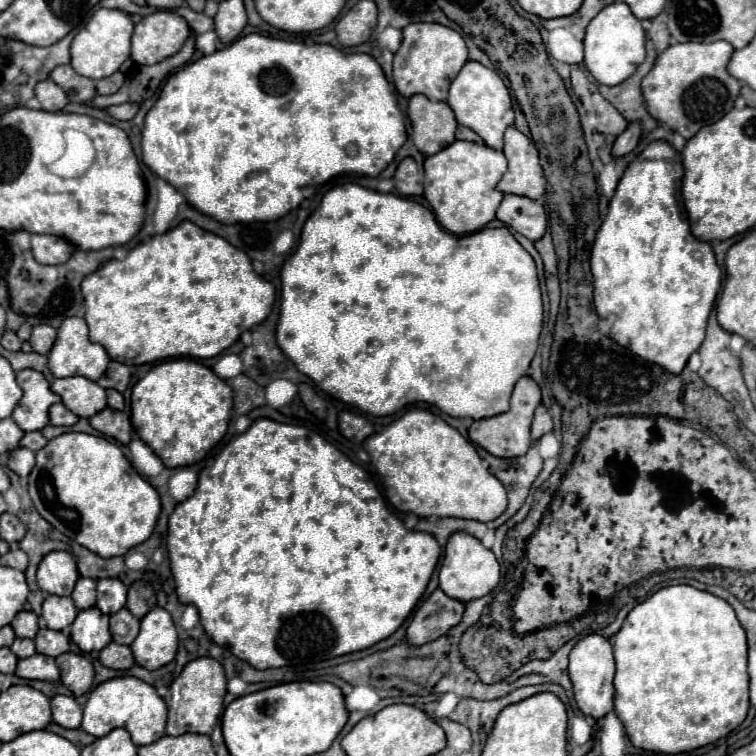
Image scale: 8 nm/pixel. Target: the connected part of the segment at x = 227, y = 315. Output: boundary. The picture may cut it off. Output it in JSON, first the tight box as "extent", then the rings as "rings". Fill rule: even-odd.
{"extent":[82,220,276,366],"rings":[[[186,220],[186,222],[180,222],[178,226],[170,228],[166,234],[152,236],[150,240],[138,244],[136,248],[132,248],[128,252],[128,256],[124,260],[114,260],[112,258],[102,268],[98,268],[96,272],[88,274],[82,280],[82,296],[84,296],[84,308],[86,308],[86,316],[84,318],[86,318],[86,324],[90,328],[90,340],[102,344],[112,360],[128,364],[128,366],[132,366],[132,364],[138,366],[138,364],[158,362],[158,360],[166,360],[166,358],[180,358],[180,356],[186,356],[186,358],[214,358],[214,356],[218,356],[222,350],[232,346],[240,338],[240,334],[244,330],[250,330],[252,326],[256,326],[262,320],[266,320],[266,316],[272,310],[272,304],[274,304],[274,298],[276,298],[276,290],[274,290],[274,286],[268,280],[264,280],[260,274],[254,272],[252,262],[246,256],[246,252],[234,248],[224,238],[220,238],[220,236],[216,236],[212,232],[206,232],[206,230],[202,230],[196,224]]]}

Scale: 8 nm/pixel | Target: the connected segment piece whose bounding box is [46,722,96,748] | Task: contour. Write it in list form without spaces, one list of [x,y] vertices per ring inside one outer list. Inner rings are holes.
[[[50,722],[48,726],[46,726],[46,730],[48,732],[54,732],[54,734],[58,734],[58,736],[62,736],[62,738],[66,738],[66,740],[70,740],[74,746],[78,746],[78,748],[84,748],[84,746],[88,746],[88,744],[92,744],[96,738],[94,736],[90,736],[90,734],[86,734],[84,730],[68,730],[68,728],[62,728],[62,726],[58,726],[58,724],[54,724],[54,722]]]

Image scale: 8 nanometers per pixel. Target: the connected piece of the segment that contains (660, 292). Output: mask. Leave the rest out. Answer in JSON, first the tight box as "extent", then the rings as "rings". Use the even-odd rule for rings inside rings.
{"extent":[590,142,722,374],"rings":[[[652,142],[626,168],[616,194],[610,200],[608,214],[596,232],[590,254],[594,276],[594,308],[602,320],[610,320],[610,336],[616,344],[636,356],[658,364],[670,374],[680,374],[688,358],[700,348],[706,334],[706,322],[720,290],[722,272],[714,260],[712,246],[692,236],[686,212],[680,204],[678,184],[682,178],[680,154],[668,142]]]}

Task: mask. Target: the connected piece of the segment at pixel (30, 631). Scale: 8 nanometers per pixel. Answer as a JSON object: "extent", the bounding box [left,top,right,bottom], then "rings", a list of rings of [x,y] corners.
{"extent":[10,612,38,638],"rings":[[[18,612],[10,624],[18,638],[34,638],[38,632],[38,616],[34,612]]]}

